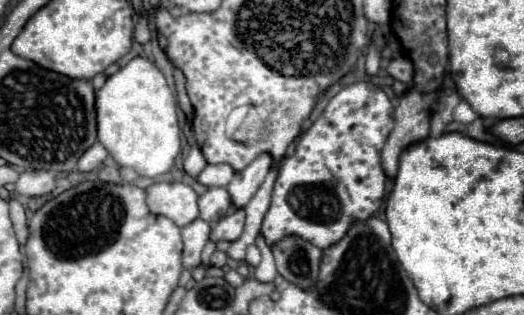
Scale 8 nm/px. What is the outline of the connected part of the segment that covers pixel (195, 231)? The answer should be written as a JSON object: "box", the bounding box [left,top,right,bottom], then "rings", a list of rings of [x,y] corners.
{"box":[182,218,210,270],"rings":[[[200,218],[182,228],[182,240],[184,240],[182,264],[184,264],[184,268],[190,270],[200,264],[200,252],[202,252],[204,244],[208,242],[208,236],[210,236],[210,224]]]}

